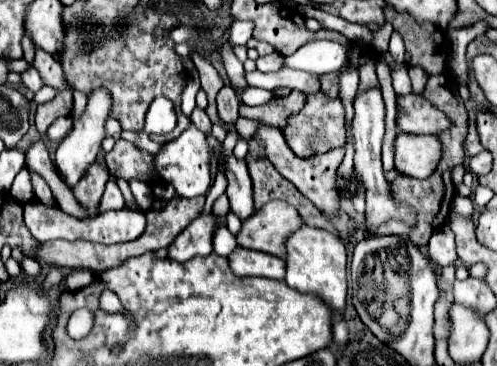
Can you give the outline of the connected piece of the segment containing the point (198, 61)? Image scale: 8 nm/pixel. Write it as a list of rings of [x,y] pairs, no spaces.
[[[193,53],[191,59],[193,59],[195,65],[197,65],[197,71],[199,71],[199,75],[201,75],[201,87],[203,87],[205,93],[207,93],[208,106],[205,111],[212,123],[218,122],[219,116],[217,114],[216,97],[219,89],[223,87],[223,79],[221,79],[221,75],[217,73],[217,69],[215,69],[203,55]]]

